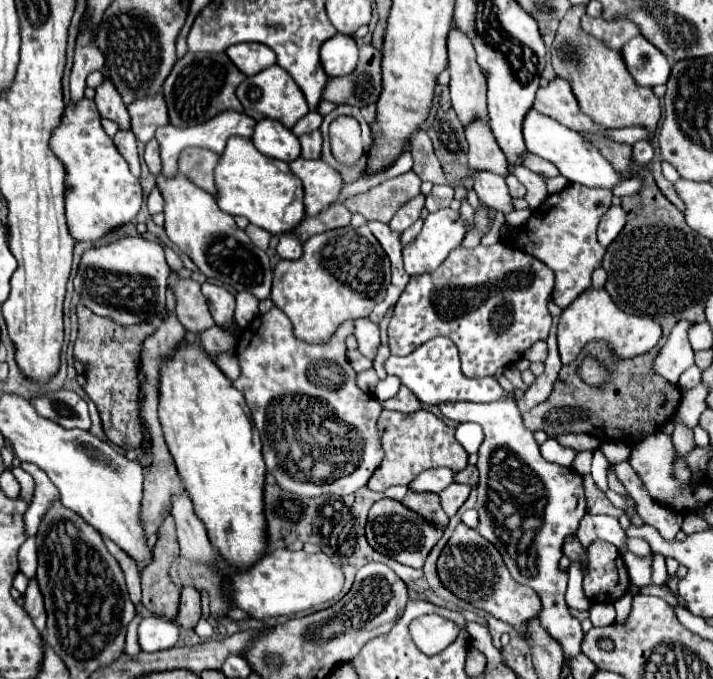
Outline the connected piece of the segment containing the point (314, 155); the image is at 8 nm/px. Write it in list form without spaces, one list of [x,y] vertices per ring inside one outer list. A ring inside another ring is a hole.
[[[320,131],[302,135],[300,143],[302,143],[302,157],[304,159],[320,159],[320,147],[322,147]]]

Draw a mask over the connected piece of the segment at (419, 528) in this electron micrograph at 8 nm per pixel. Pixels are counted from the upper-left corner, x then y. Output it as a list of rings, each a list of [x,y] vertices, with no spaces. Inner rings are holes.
[[[380,499],[378,503],[372,505],[370,513],[368,513],[368,525],[366,525],[366,539],[368,543],[382,555],[414,567],[414,569],[422,569],[428,551],[434,547],[434,543],[442,537],[442,529],[440,525],[432,525],[430,521],[426,521],[422,515],[414,513],[412,509],[408,509],[406,505],[402,505],[400,501],[394,499]]]

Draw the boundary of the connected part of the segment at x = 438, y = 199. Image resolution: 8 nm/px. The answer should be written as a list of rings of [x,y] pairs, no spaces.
[[[434,185],[432,191],[426,197],[426,209],[432,213],[432,211],[438,211],[438,209],[450,207],[452,199],[454,199],[454,189],[452,187],[448,187],[448,185]]]

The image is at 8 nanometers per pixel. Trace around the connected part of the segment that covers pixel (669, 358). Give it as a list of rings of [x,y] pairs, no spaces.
[[[680,321],[672,329],[666,345],[658,351],[658,355],[652,363],[652,373],[664,377],[670,383],[678,383],[678,377],[690,365],[694,365],[694,351],[688,343],[688,337],[686,337],[688,329],[690,329],[688,321]]]

